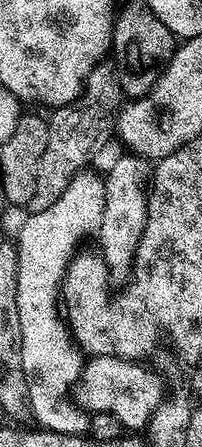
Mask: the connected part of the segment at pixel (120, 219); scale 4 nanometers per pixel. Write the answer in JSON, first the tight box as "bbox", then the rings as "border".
{"bbox":[95,153,151,272],"border":[[[132,153],[122,154],[122,159],[117,159],[109,167],[109,172],[104,172],[105,200],[103,201],[103,217],[101,224],[97,226],[95,238],[101,242],[99,253],[104,256],[106,266],[113,272],[128,272],[133,263],[133,257],[139,247],[139,237],[143,237],[143,229],[147,221],[147,201],[149,200],[149,188],[151,186],[151,163],[139,155]]]}

